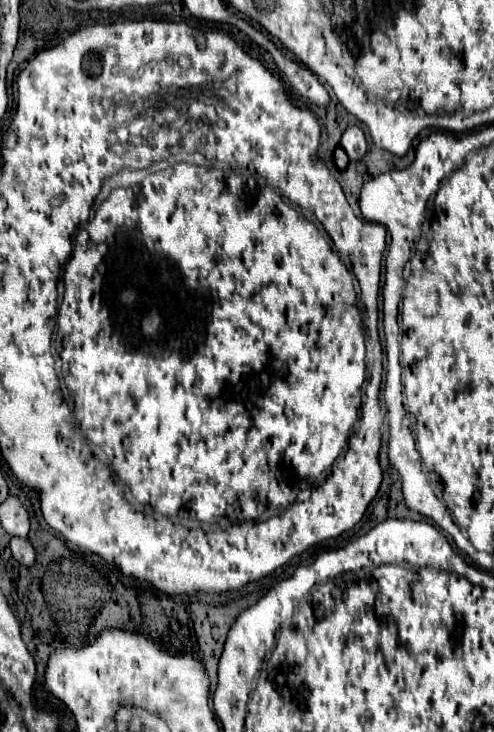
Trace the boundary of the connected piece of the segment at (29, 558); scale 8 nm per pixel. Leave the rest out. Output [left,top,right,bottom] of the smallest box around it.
[10,537,34,565]

